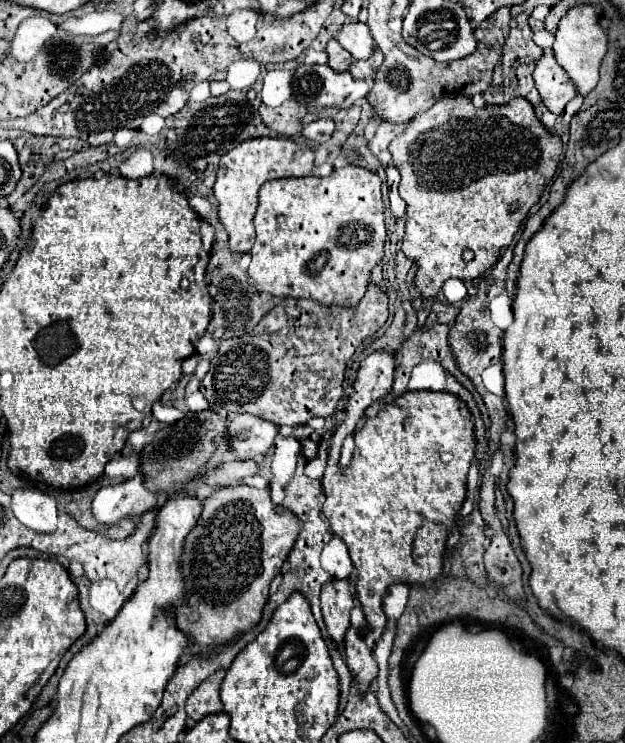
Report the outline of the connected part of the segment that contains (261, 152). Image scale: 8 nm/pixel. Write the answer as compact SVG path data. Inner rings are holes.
M252 138L244 140L228 154L220 158L218 176L214 184L214 196L220 202L220 222L224 224L230 236L230 250L236 254L250 252L254 244L254 212L258 206L258 190L264 182L276 178L292 176L310 176L314 168L314 152L308 142L294 142L286 138Z

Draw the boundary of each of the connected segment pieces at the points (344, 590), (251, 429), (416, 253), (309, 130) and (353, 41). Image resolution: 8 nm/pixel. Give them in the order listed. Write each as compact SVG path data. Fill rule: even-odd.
M348 578L346 580L330 580L322 588L320 606L322 606L328 636L332 638L332 642L336 646L342 646L346 630L350 626L350 612L354 608L350 580Z
M228 416L226 440L236 460L254 460L258 456L264 456L274 446L276 434L278 428L274 424L268 424L268 420L260 420L258 416Z
M458 96L458 98L442 98L438 100L432 108L424 110L424 112L418 112L406 126L406 130L402 134L398 134L390 146L388 146L390 154L392 154L392 160L394 164L400 168L400 174L402 174L402 180L400 180L400 196L404 198L406 202L406 234L404 234L404 240L402 240L402 250L408 258L412 258L416 264L418 264L418 272L416 272L416 278L414 278L414 284L416 288L426 296L426 298L432 298L436 296L440 290L442 290L442 284L450 278L458 278L458 280L474 280L474 278L480 278L486 270L490 270L498 258L502 256L502 250L506 246L510 246L514 234L518 232L522 220L526 218L528 210L538 204L546 184L554 178L556 174L556 168L558 168L558 160L560 160L560 154L562 154L562 140L560 136L556 134L550 134L542 122L536 118L534 114L534 108L532 104L528 104L528 100L524 98L516 98L512 100L510 104L504 104L504 106L484 106L484 108L474 108L474 104L470 102L470 98L464 98L464 96ZM512 202L518 202L518 210L516 212L508 212L508 204Z
M314 120L314 122L310 122L310 124L304 126L302 136L306 140L312 140L312 142L320 144L320 142L330 140L332 132L334 132L334 122L332 120Z
M348 22L340 28L338 32L338 42L356 58L356 60L364 60L368 56L372 56L374 50L374 40L370 34L370 28L364 22Z

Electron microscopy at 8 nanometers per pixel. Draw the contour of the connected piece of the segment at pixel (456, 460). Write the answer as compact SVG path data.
M406 392L398 396L390 406L368 418L362 428L352 434L356 442L354 456L346 468L338 466L340 440L344 440L344 428L336 428L330 440L328 466L324 470L322 486L326 500L322 506L324 516L330 520L332 534L342 538L348 546L354 568L358 570L354 596L358 598L366 622L372 630L380 630L386 624L382 612L382 598L390 584L424 584L436 580L444 572L446 538L456 526L458 510L466 498L466 476L474 458L474 424L466 402L448 392Z

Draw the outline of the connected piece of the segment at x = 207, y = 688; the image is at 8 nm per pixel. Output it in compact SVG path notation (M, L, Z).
M214 672L208 680L204 680L192 696L186 700L186 714L194 722L200 722L208 714L218 714L222 712L222 702L220 702L220 684L224 680L226 672Z

